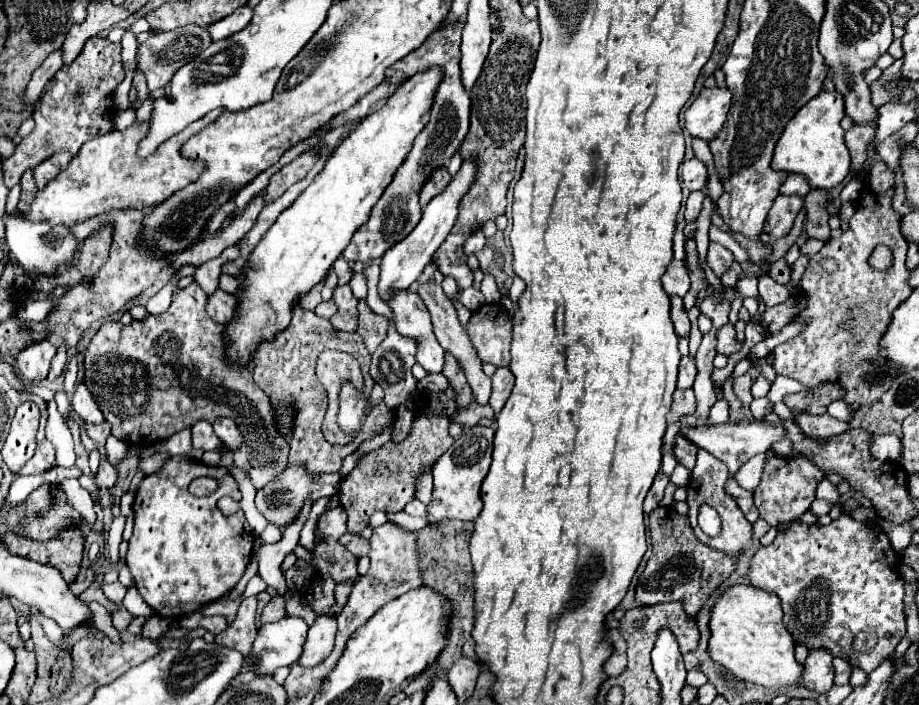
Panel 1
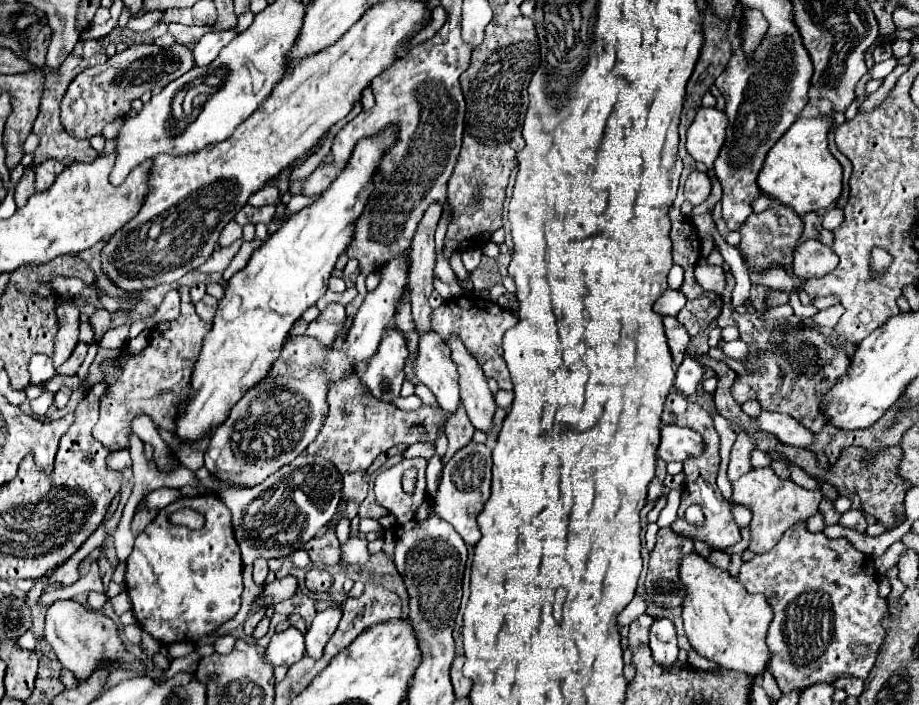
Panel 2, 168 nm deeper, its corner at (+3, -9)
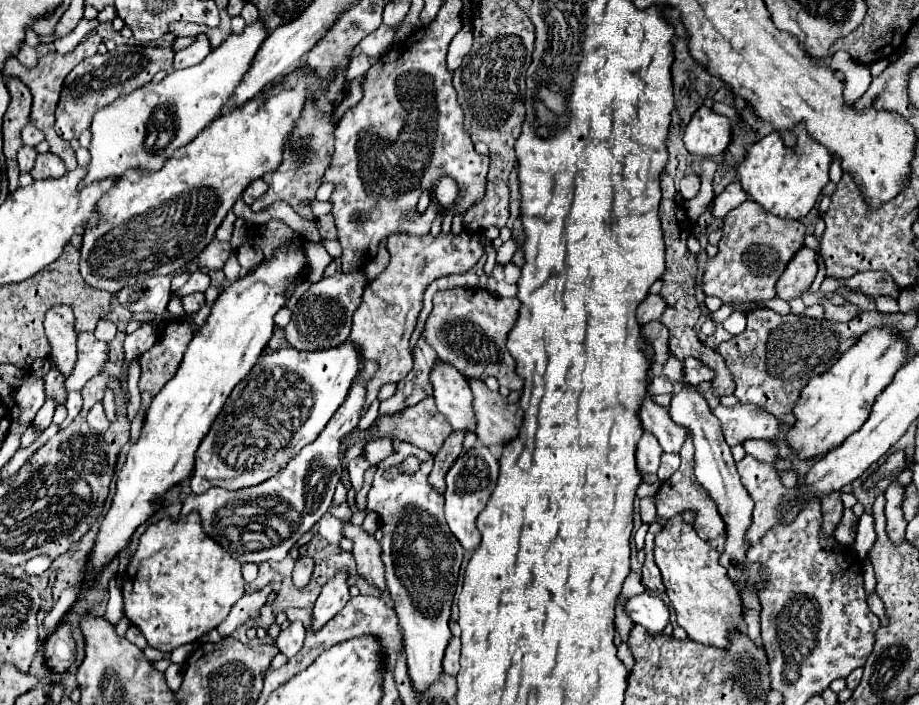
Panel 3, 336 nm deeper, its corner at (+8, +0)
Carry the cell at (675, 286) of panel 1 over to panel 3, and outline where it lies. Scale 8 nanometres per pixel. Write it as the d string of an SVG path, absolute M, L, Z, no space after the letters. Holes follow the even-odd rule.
M649 295L649 297L641 303L641 307L637 309L637 319L639 319L639 323L645 325L645 323L649 323L649 321L653 321L653 319L659 319L659 317L663 315L665 307L667 307L667 303L665 303L665 299L663 299L661 295Z

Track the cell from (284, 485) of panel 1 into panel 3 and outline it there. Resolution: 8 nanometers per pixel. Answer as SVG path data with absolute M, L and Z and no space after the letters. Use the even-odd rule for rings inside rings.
M365 361L357 379L353 381L345 403L337 409L337 415L327 423L319 437L305 445L279 473L265 483L227 491L223 487L211 487L207 493L189 493L183 503L193 503L193 509L201 513L205 533L213 537L229 555L241 563L281 561L289 549L305 535L321 517L329 511L335 487L341 477L339 439L349 433L363 417L367 381L377 373L375 361Z

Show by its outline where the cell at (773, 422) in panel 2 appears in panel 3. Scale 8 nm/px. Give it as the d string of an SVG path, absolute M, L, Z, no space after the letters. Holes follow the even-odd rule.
M735 405L735 407L715 407L713 415L721 421L723 435L729 447L743 443L747 439L773 439L781 433L783 421L763 411L757 405Z

